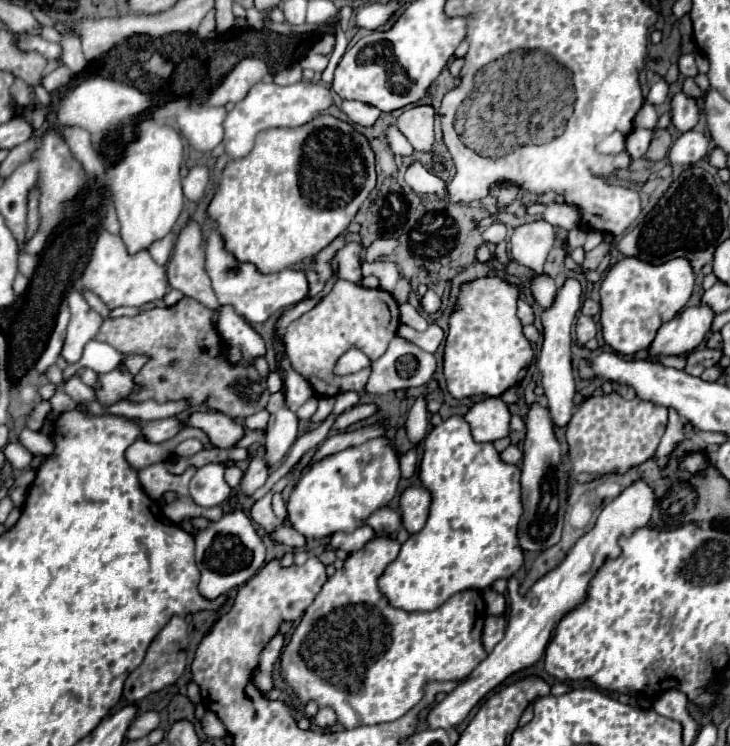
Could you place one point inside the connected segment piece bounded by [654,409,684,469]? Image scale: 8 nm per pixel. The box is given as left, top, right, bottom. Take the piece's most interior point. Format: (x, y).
(673, 437)

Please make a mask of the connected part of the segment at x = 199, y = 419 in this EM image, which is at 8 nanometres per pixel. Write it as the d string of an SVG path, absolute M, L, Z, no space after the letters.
M190 413L186 425L202 429L218 449L230 449L244 437L244 427L224 413Z

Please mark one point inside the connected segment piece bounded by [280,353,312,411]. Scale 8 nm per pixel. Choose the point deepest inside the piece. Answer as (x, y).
(297, 390)

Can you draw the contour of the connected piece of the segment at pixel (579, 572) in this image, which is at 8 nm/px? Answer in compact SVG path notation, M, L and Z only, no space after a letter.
M636 481L628 489L624 489L616 499L612 499L600 513L596 525L572 547L572 551L566 555L562 565L558 565L554 571L546 573L544 579L538 579L526 595L512 593L510 595L510 615L508 615L508 627L504 639L494 647L494 651L466 677L462 683L452 689L440 703L434 705L434 709L428 713L426 721L430 729L452 729L458 723L462 723L468 713L478 705L478 701L490 693L496 685L500 685L508 675L534 665L546 651L546 645L552 637L554 627L560 623L560 619L582 605L588 597L588 583L592 581L594 573L608 561L620 555L620 537L632 535L638 527L648 525L650 513L654 507L654 493L644 481Z

